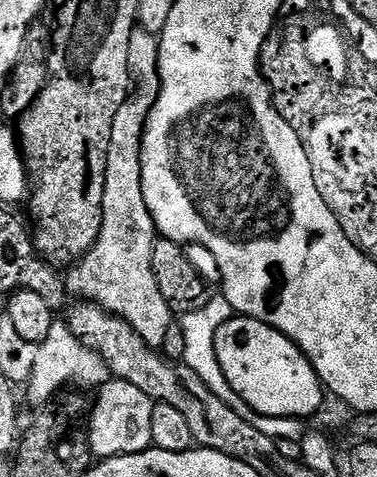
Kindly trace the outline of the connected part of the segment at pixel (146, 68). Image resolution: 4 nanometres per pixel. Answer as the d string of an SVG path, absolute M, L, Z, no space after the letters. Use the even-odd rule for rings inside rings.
M136 28L132 40L128 40L130 94L112 123L100 236L94 247L69 267L70 275L67 273L64 278L71 295L79 294L79 299L94 302L109 314L120 316L155 348L162 347L164 335L172 324L172 311L164 296L160 296L160 284L152 268L156 231L142 187L142 137L162 87L158 39L159 35Z

